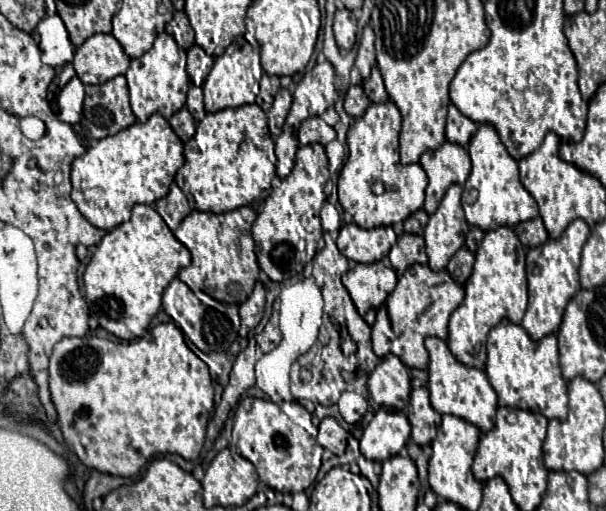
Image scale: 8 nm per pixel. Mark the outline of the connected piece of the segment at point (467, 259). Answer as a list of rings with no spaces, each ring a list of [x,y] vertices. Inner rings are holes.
[[[462,247],[456,255],[454,255],[454,259],[450,259],[450,263],[448,263],[448,271],[450,271],[450,275],[458,281],[458,283],[466,283],[468,281],[468,275],[472,273],[472,263],[474,263],[474,255],[466,249],[466,247]]]

